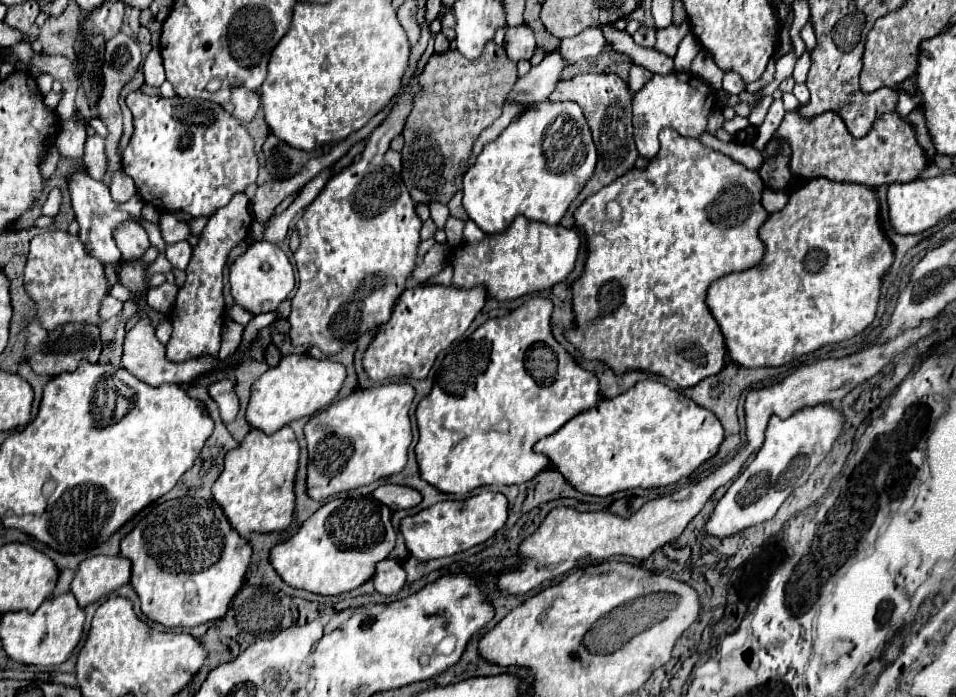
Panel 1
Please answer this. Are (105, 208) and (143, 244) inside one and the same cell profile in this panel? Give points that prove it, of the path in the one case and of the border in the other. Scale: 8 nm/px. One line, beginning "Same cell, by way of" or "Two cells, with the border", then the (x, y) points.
Two cells, with the border (122, 261), (121, 251), (119, 251), (119, 248), (115, 243), (115, 231), (121, 225), (127, 224), (131, 221), (141, 224)

